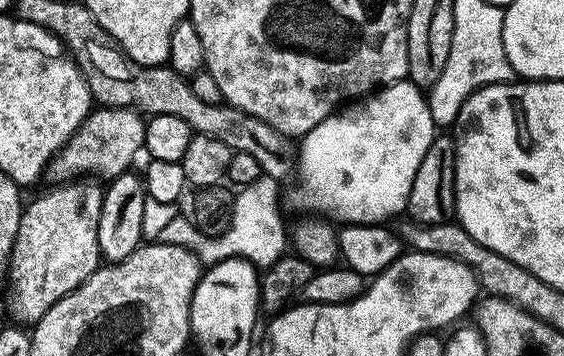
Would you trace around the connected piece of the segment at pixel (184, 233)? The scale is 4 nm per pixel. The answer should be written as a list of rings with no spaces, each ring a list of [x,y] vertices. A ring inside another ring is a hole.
[[[263,174],[256,182],[245,185],[239,191],[242,193],[239,196],[237,193],[233,197],[232,207],[228,213],[230,225],[227,226],[226,232],[220,233],[215,240],[201,240],[198,237],[199,225],[189,215],[174,216],[170,220],[171,205],[147,199],[142,222],[143,241],[154,242],[160,237],[161,243],[196,250],[199,261],[206,266],[229,258],[243,258],[259,269],[265,270],[276,263],[288,248],[288,230],[286,232],[282,226],[282,220],[278,214],[278,204],[280,208],[278,183],[275,177]]]

